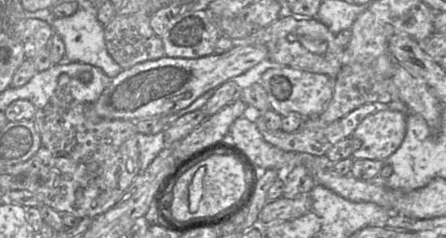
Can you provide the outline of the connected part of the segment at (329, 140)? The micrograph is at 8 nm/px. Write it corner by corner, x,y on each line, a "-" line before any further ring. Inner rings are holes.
364,104
346,116
332,122
325,123
319,117
305,118
303,124
295,132
286,133
282,130
272,131
267,128
262,114
250,113
264,140
272,146
286,152
308,153
313,156
325,157
328,150
342,139
350,138
358,125
370,114
379,109
375,104

